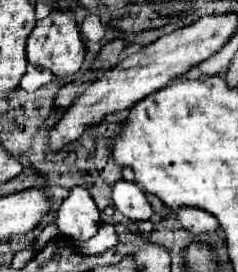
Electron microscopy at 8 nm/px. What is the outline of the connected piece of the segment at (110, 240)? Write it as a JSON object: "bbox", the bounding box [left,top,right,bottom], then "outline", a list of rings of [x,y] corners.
{"bbox":[78,225,116,255],"outline":[[[102,225],[92,239],[88,239],[84,243],[78,243],[78,251],[90,255],[90,253],[102,253],[102,251],[114,247],[114,245],[116,245],[116,231],[114,231],[114,227],[112,225]]]}

